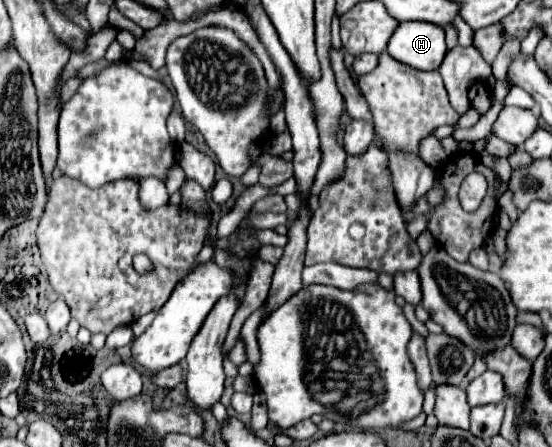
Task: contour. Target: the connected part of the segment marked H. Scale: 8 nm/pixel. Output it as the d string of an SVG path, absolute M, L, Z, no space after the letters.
M401 22L391 34L387 54L411 68L437 70L447 54L445 32L429 22Z

